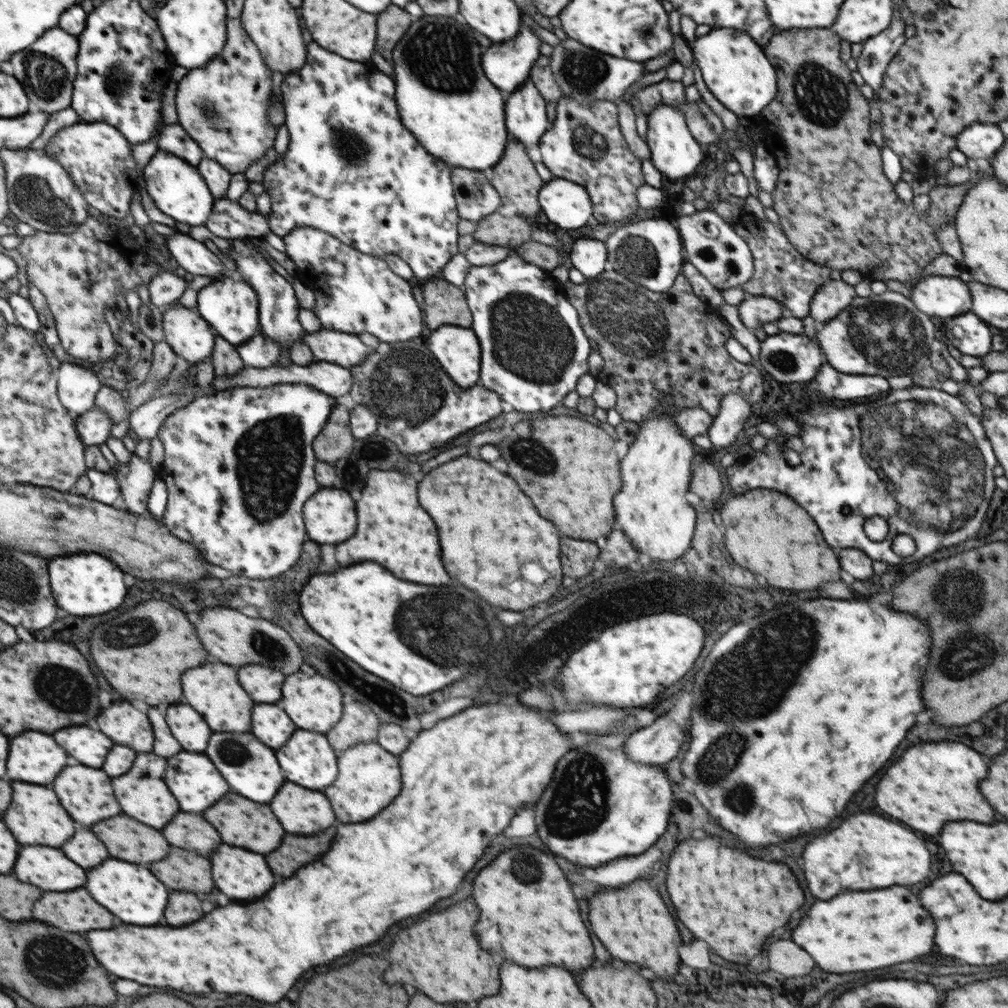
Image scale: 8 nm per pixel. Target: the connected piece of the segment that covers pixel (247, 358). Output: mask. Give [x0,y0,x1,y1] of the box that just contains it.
[236,332,280,368]

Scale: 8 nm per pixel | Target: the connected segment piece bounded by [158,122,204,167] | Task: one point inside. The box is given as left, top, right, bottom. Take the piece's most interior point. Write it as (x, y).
(173, 138)

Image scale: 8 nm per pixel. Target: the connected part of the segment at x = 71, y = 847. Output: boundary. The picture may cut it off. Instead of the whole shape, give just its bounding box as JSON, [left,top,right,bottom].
[62,832,108,870]

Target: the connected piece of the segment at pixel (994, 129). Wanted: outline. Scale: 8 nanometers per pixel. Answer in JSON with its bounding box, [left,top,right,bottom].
[956,123,1006,159]

